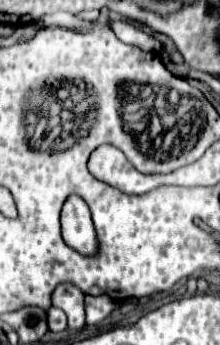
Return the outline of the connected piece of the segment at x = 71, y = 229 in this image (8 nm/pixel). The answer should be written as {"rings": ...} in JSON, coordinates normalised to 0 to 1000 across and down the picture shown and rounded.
{"rings":[[[355,565],[309,571],[282,606],[282,687],[309,704],[309,716],[355,728],[364,739],[436,745],[455,728],[455,704],[445,687],[418,681],[427,652],[400,629],[400,594]]]}

